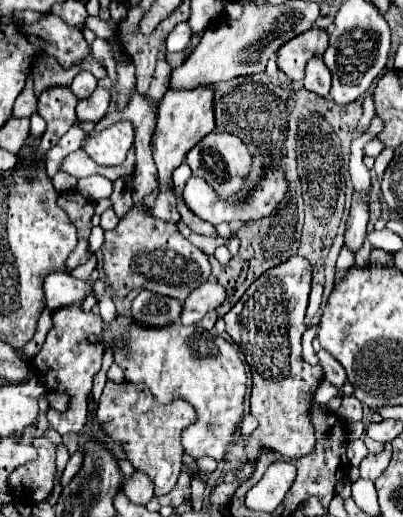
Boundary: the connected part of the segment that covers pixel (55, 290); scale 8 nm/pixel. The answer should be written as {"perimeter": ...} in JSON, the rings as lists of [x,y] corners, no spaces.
{"perimeter":[[[95,268],[91,278],[78,280],[70,276],[68,272],[54,272],[44,280],[44,292],[46,292],[46,308],[58,310],[62,306],[80,306],[86,296],[94,292],[94,284],[99,278],[99,270]]]}

